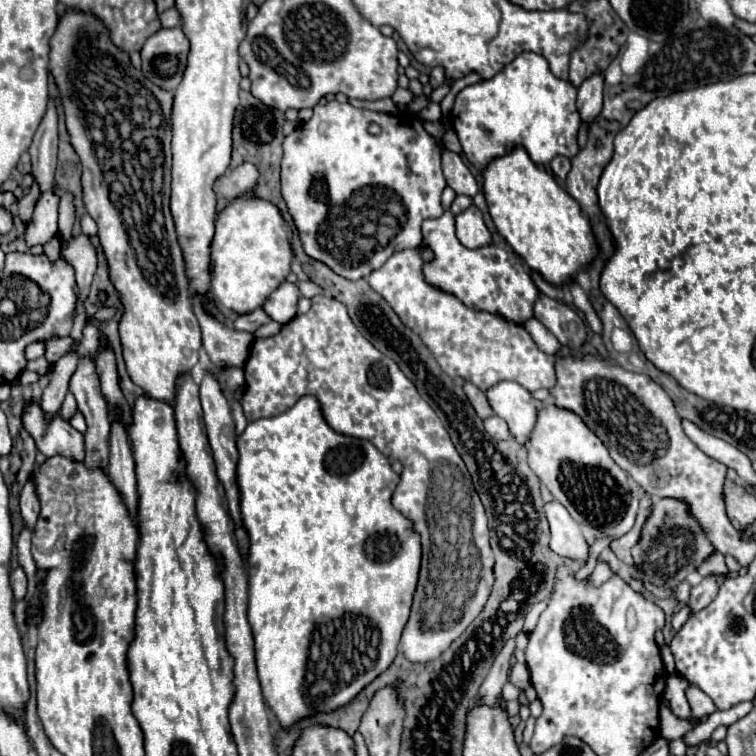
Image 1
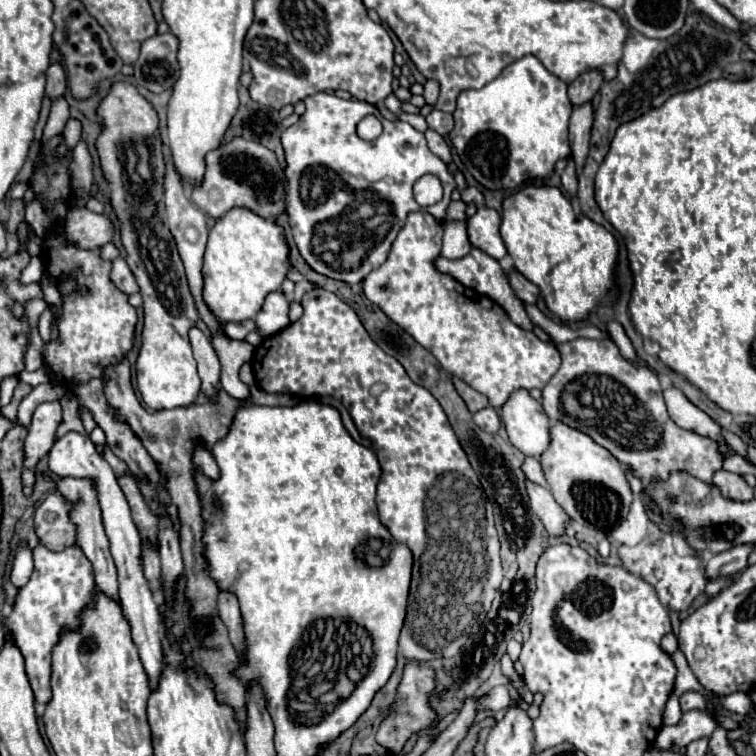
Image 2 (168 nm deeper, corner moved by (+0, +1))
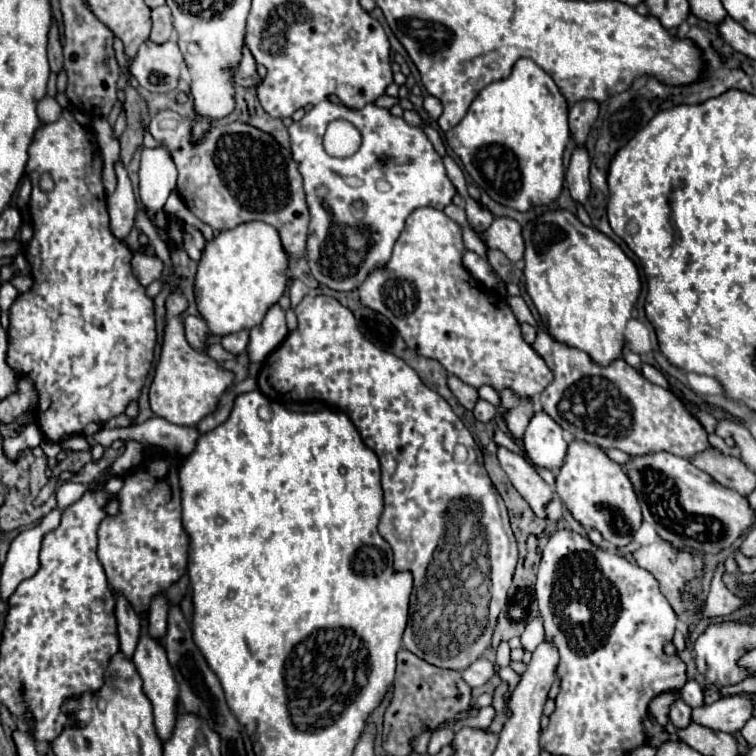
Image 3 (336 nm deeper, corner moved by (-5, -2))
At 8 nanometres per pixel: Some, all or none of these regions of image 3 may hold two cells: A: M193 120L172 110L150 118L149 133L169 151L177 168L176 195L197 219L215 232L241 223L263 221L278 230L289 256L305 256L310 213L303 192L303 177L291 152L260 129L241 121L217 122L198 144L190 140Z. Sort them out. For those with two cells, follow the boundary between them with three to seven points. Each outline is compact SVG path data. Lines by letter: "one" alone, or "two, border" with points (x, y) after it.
A: one

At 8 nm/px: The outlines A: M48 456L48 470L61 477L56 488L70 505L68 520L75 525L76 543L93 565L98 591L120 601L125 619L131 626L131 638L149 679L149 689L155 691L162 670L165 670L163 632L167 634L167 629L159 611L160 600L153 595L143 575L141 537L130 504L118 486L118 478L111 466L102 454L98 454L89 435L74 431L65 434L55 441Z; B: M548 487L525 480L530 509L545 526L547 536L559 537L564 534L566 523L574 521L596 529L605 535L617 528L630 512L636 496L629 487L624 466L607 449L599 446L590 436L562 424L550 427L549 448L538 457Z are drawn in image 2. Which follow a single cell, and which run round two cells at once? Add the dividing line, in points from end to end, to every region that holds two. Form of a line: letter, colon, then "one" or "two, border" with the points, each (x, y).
A: two, border (61, 478), (87, 478), (94, 485), (104, 534), (116, 568), (117, 596), (120, 600)
B: two, border (547, 488), (558, 503), (570, 519)

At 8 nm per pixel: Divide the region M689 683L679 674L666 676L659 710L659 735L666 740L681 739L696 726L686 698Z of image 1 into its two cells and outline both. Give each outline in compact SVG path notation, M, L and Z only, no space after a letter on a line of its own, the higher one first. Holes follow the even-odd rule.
M674 673L666 676L662 701L666 702L673 715L678 719L685 720L693 717L686 698L686 690L689 687L687 680L683 679L679 674Z
M660 702L658 730L662 738L666 738L666 740L684 738L685 734L696 724L694 717L685 720L678 719L673 715L666 702Z

